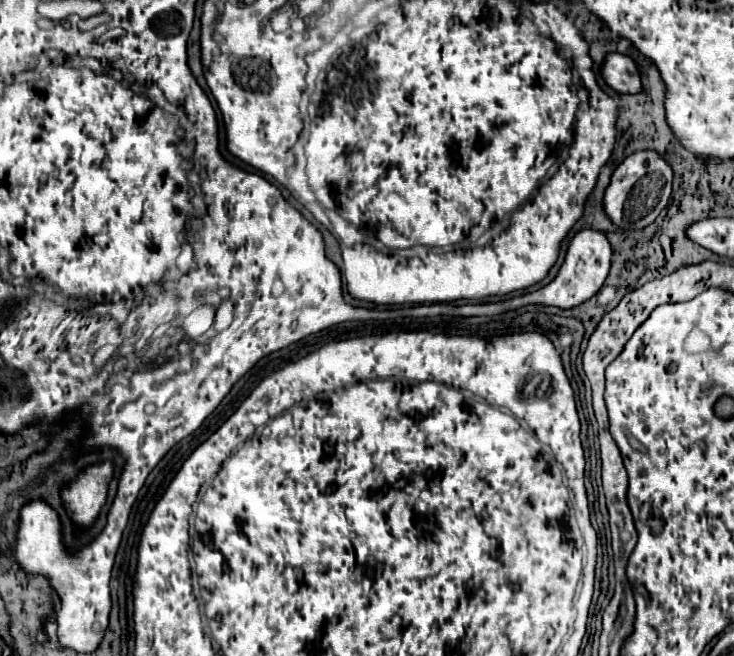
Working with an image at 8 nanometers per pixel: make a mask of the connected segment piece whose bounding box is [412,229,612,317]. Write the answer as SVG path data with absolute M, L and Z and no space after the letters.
M582 229L578 231L566 249L564 261L558 269L558 275L544 287L530 291L522 297L512 297L506 301L496 301L496 303L468 303L468 305L454 305L454 303L432 303L432 305L414 305L412 307L412 317L434 317L434 315L496 315L496 313L504 313L508 309L516 309L520 305L528 305L528 303L544 303L544 305L556 305L562 309L570 309L576 307L580 303L584 303L586 299L594 297L596 291L602 287L602 283L608 277L610 271L610 259L612 259L612 247L606 239L606 235L602 231L596 229Z

